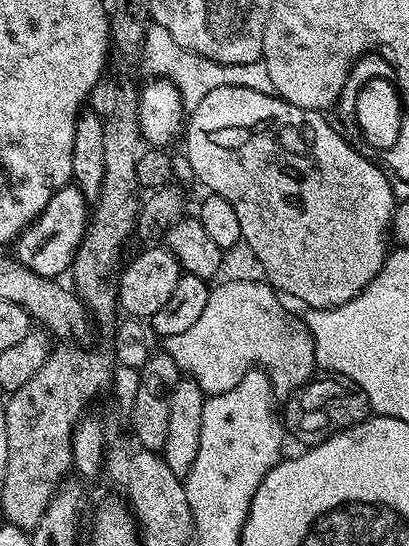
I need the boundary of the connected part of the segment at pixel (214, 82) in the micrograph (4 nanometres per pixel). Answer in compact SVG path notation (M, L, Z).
M150 23L145 35L139 64L150 72L150 77L169 80L173 83L177 87L178 94L181 95L182 105L189 110L199 106L199 102L203 102L203 98L207 98L211 90L219 90L220 87L225 86L242 85L244 88L259 90L259 94L268 96L275 93L275 86L271 83L271 74L267 71L264 60L260 59L246 64L216 64L179 46L179 42L175 42L175 38L171 38L171 34L163 30L163 26L154 23Z

